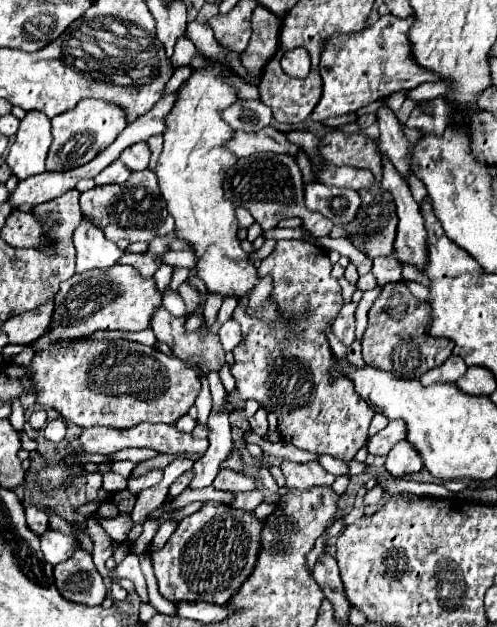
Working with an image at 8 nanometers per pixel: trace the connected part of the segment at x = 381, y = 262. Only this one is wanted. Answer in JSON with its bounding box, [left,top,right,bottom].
[373,256,401,286]

